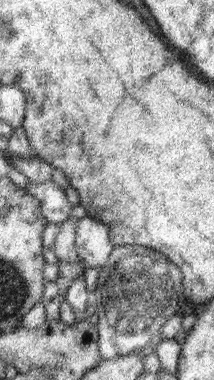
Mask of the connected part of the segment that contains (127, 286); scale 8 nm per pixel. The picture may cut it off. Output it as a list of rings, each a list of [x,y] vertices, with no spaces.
[[[139,245],[114,246],[108,264],[98,271],[98,293],[95,295],[96,308],[100,314],[97,322],[99,353],[101,360],[113,360],[131,352],[139,351],[151,341],[152,334],[158,332],[171,316],[181,314],[181,302],[185,302],[185,287],[179,268],[153,247]]]

